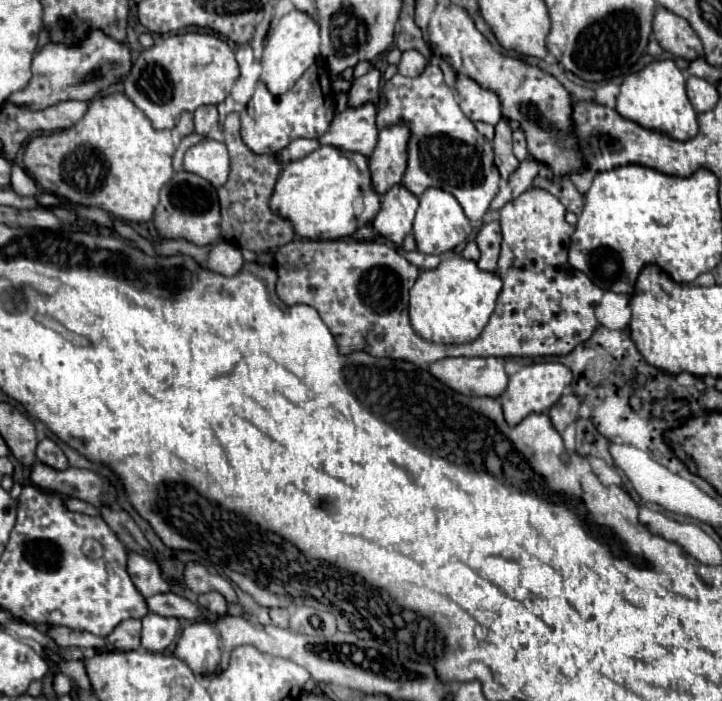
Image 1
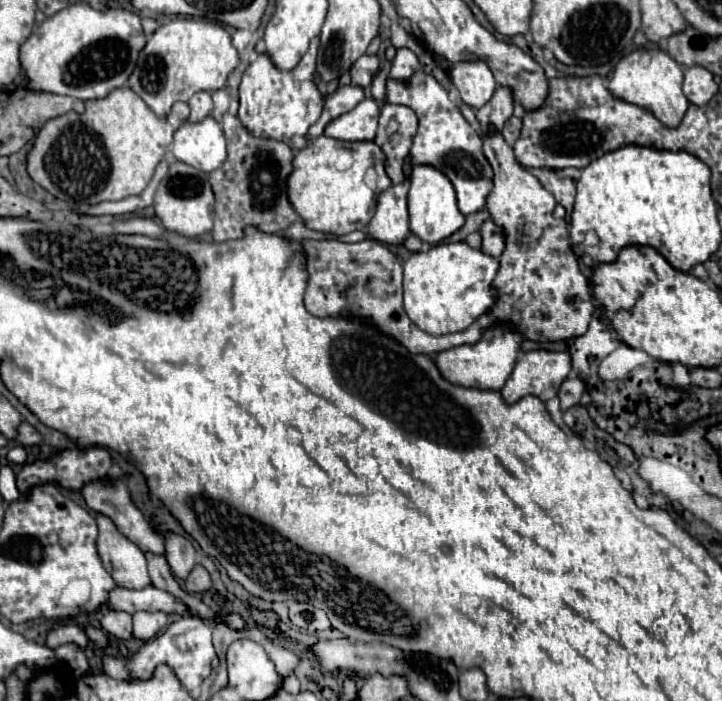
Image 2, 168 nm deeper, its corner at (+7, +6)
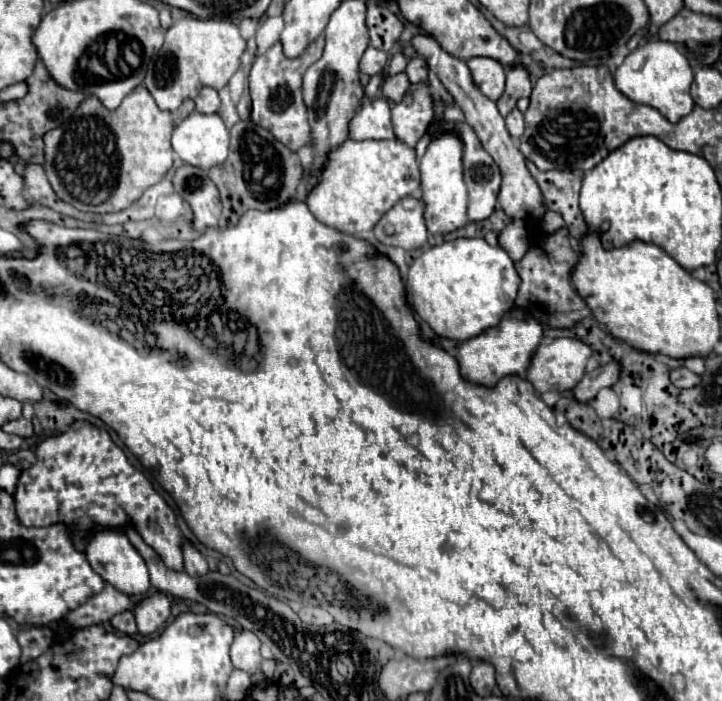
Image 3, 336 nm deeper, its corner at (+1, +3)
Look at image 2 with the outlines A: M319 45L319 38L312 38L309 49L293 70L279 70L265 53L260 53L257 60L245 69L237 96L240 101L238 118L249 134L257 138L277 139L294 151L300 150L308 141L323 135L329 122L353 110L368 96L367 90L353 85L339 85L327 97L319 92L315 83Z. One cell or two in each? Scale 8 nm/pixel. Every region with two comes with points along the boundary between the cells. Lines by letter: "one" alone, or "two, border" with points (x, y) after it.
A: two, border (324, 97), (320, 115), (305, 134), (308, 140)

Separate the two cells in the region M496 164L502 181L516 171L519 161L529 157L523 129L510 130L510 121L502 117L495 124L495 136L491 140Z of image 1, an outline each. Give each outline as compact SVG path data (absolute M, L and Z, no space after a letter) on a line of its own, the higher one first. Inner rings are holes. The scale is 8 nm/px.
M502 117L495 124L495 136L491 140L494 152L494 163L496 164L502 181L516 171L519 160L513 153L513 131L510 130L510 121Z
M521 128L513 132L513 153L519 161L526 160L529 157L526 136Z

